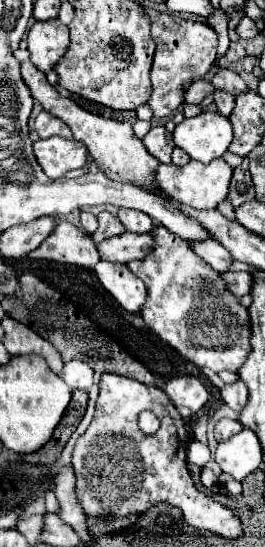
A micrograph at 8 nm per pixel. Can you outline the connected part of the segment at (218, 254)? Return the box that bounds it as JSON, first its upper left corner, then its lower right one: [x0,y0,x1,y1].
[193,240,235,272]

